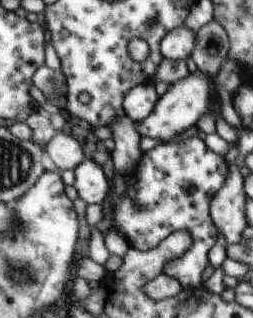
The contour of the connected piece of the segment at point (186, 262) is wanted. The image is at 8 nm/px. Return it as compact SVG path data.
M194 136L191 137L189 140L180 144L175 144L175 142L172 142L171 140L167 143L159 144L159 146L152 148L148 151L145 151L144 155L141 157L140 167L138 168L138 171L134 173L132 177L125 177L126 192L122 196L119 204L117 204L117 206L115 207L114 226L122 235L126 237L131 247L135 247L140 251L148 251L154 249L162 240L165 240L165 237L169 236L171 233L174 233L175 231L187 231L191 235L191 238L193 238L190 247L180 257L168 260L164 268L164 273L166 275L169 275L170 277L173 277L175 280L178 280L183 290L199 288L204 284L202 280L202 274L205 268L207 268L207 265L209 265L208 254L211 248L215 246L217 238L216 226L212 221L210 215L210 202L212 201L212 198L215 196L215 194L217 194L217 191L223 186L223 183L227 178L228 165L229 164L225 160L225 156L221 156L220 154L213 152L205 144L204 140Z

